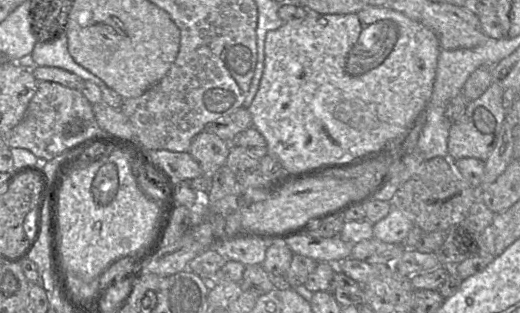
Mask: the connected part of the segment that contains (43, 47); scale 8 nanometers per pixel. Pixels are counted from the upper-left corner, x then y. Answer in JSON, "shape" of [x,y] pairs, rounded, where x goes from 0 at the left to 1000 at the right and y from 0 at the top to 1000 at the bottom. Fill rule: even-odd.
{"shape":[[[125,102],[100,131],[71,131],[60,179],[73,211],[117,217],[150,240],[162,259],[175,259],[190,278],[206,275],[192,249],[142,195],[131,163],[131,134]]]}

